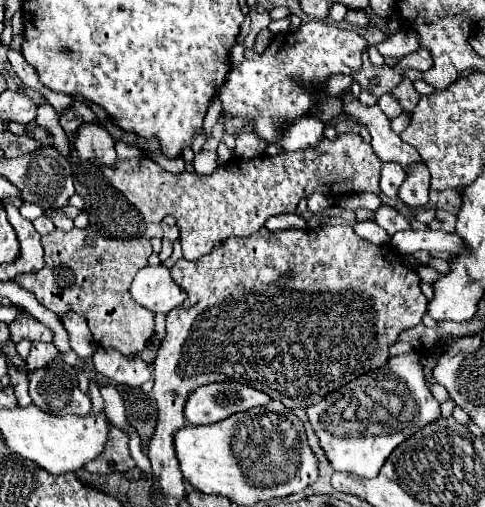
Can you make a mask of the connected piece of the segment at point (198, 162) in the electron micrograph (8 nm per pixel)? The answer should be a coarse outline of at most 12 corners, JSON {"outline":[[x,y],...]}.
{"outline":[[199,151],[193,169],[209,175],[217,169],[217,151]]}

